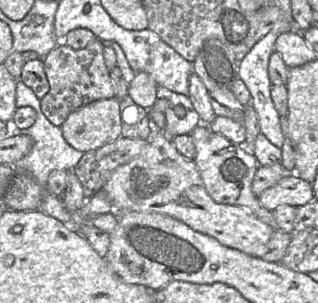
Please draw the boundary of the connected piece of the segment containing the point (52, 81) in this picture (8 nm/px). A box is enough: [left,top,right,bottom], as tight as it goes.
[40,39,115,127]

